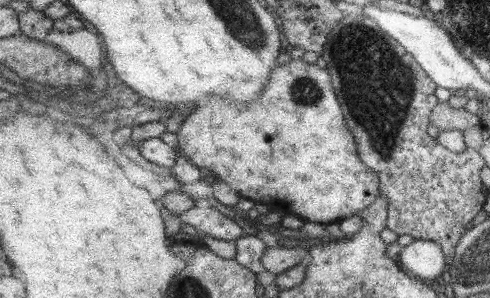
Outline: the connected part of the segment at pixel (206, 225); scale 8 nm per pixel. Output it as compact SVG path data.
M204 204L195 205L189 211L184 211L180 219L183 223L193 226L195 230L203 231L215 239L237 241L245 236L244 227L241 228L221 211Z

